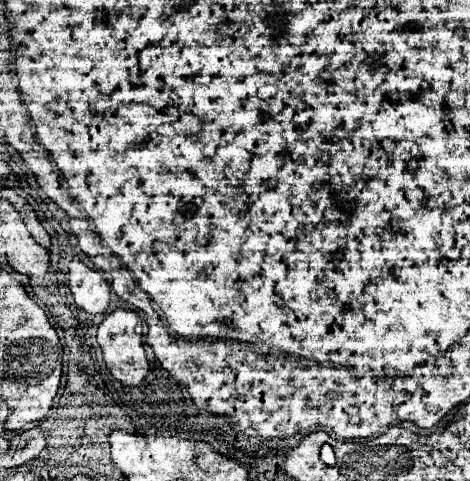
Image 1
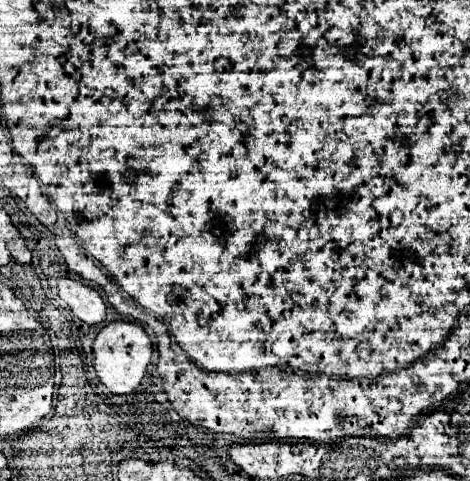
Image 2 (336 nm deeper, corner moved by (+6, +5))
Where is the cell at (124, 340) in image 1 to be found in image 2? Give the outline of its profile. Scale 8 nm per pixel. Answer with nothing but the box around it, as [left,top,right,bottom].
[94,322,152,396]

